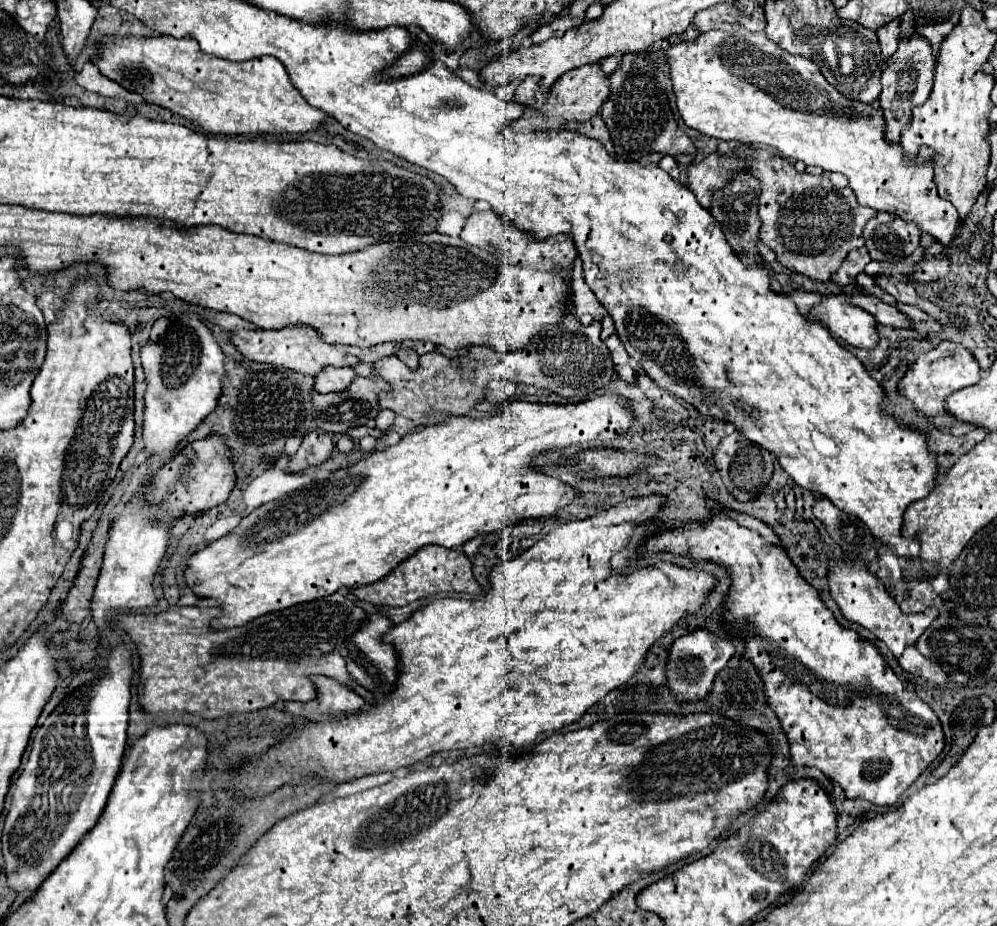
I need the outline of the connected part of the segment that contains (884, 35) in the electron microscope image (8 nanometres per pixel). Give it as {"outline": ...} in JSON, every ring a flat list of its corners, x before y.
{"outline":[[900,20,896,22,888,22,886,26,882,26,880,30,876,30,880,48,882,48,882,58,890,58,894,54,894,50,898,48,898,38,900,38]]}

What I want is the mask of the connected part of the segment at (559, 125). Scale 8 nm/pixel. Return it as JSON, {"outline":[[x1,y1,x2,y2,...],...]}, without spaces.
{"outline":[[600,64,594,66,582,66,578,70,570,70,566,72,556,86,552,86,552,90,548,94,542,94,539,84,540,78,537,76,527,76,514,93,514,102,519,102,526,108,524,116,518,118,518,122,514,122,514,126,510,126,510,132,514,130,522,130,522,132,530,132,530,130,542,130,542,132,550,132,550,130,566,130,570,122,588,122,590,118,594,118,604,100,610,94,608,88,608,80,606,74,602,72]]}

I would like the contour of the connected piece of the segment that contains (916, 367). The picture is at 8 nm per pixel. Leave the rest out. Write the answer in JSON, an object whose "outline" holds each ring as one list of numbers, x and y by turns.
{"outline":[[940,342,934,352,918,356,918,360,910,364,910,368,906,370,904,378,897,384,897,388,904,398,914,403,918,412,922,412,934,420,934,426,940,432,952,434,952,436,964,436,970,430,974,430,974,426,958,422,954,416,946,414,946,398,964,386,976,384,976,380,980,380,980,366,978,366,976,358,968,350,964,350,964,346,960,346,960,344]]}

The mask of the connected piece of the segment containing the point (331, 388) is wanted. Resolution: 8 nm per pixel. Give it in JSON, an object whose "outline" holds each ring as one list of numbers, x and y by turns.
{"outline":[[326,366,326,370,320,370,314,376,314,388,322,394,328,392,338,392,338,390,346,390,354,378,354,370,350,366,346,368,334,368,334,366]]}

